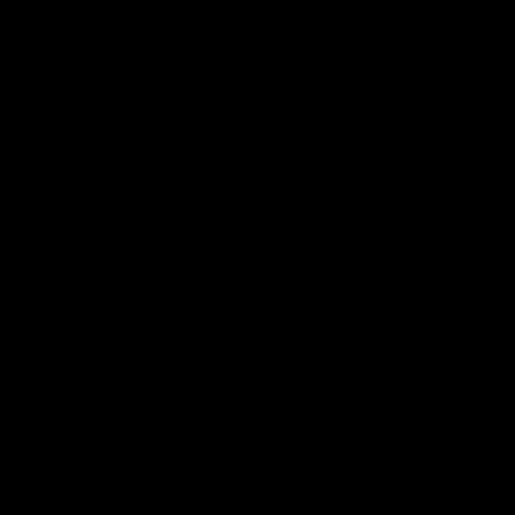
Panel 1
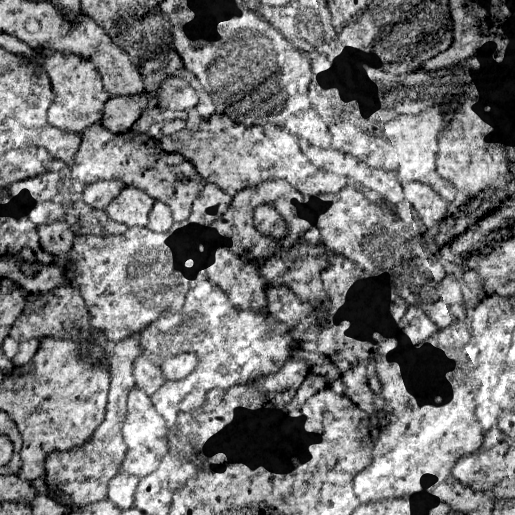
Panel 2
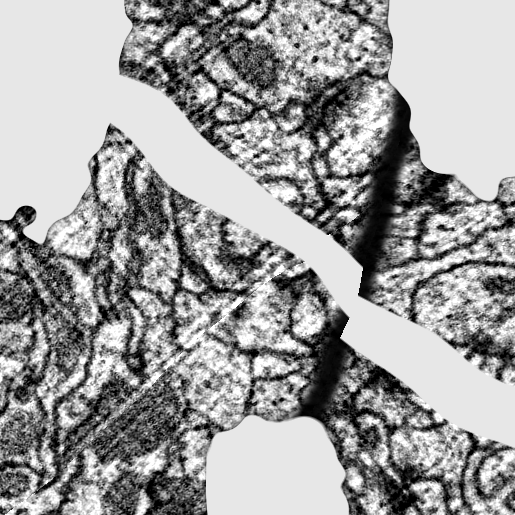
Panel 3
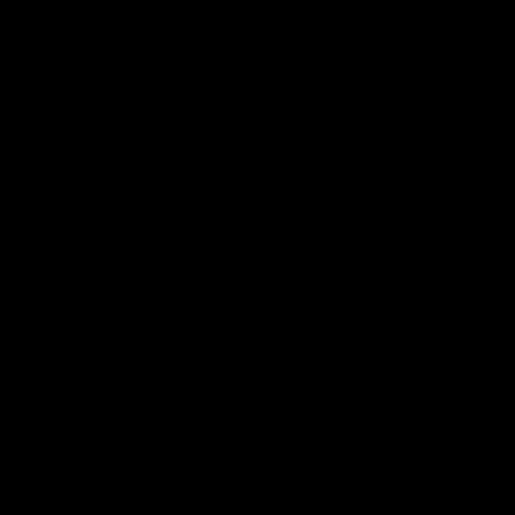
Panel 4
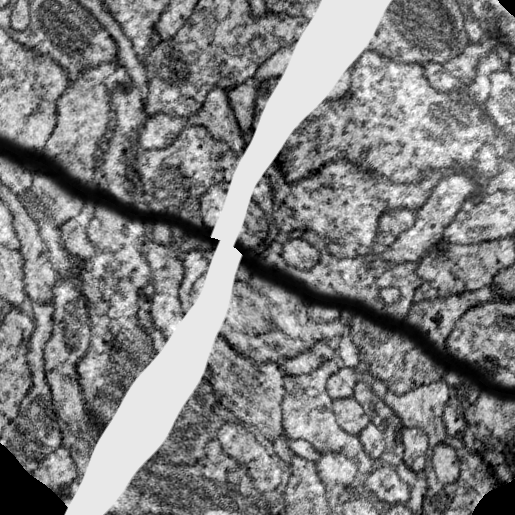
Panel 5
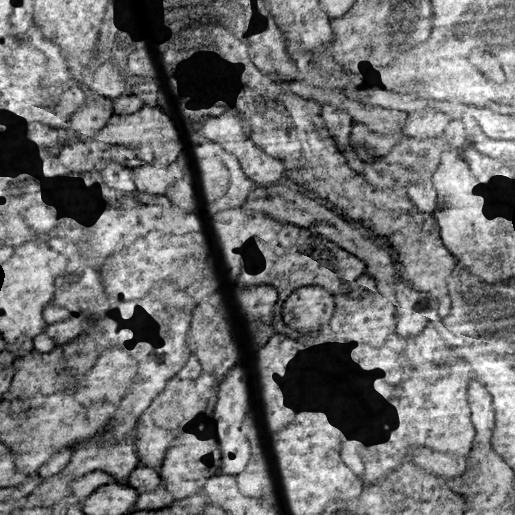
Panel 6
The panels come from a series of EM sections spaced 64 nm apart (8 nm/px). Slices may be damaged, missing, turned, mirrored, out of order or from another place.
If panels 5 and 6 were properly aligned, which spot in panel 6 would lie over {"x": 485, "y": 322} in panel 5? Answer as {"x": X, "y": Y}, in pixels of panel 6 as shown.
{"x": 118, "y": 388}

